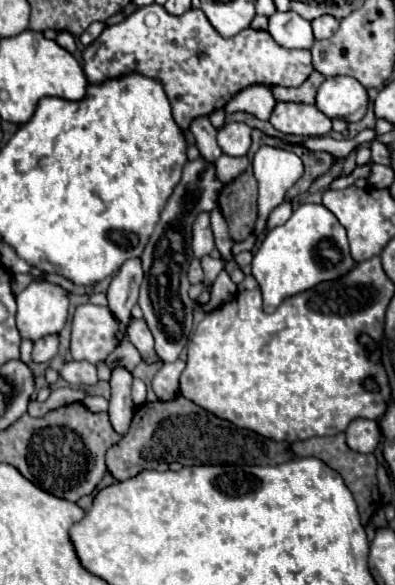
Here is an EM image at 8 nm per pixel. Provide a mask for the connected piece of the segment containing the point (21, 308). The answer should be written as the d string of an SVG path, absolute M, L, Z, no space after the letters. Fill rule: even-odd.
M31 283L27 289L23 289L17 297L17 331L21 335L21 339L29 339L29 341L37 341L43 339L47 335L57 335L65 321L67 321L67 307L69 307L69 299L67 299L67 291L61 289L59 285L53 283Z

